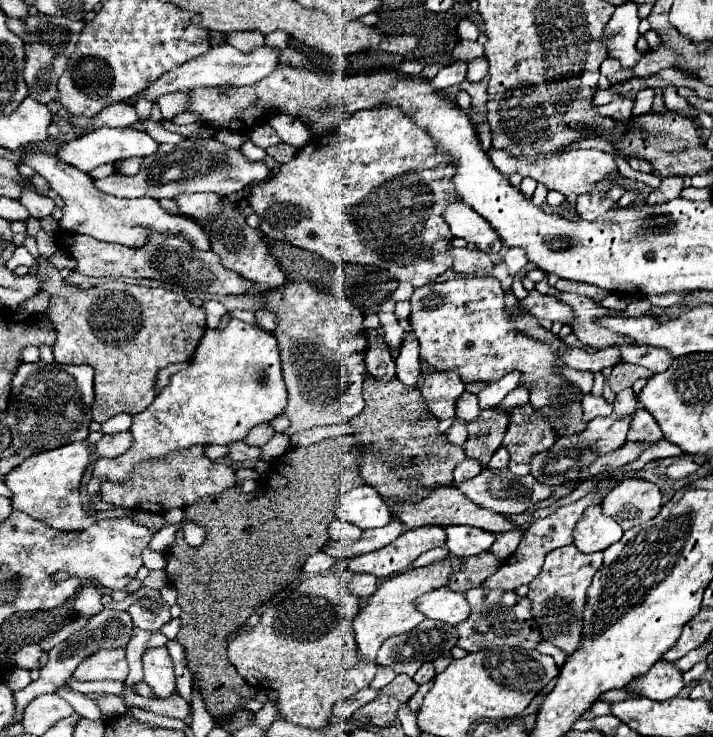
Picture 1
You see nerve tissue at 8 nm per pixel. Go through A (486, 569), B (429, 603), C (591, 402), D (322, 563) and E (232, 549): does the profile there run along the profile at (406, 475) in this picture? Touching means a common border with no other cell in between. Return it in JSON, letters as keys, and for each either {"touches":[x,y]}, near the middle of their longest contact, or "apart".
{"A":"apart","B":"apart","C":"apart","D":"apart","E":{"touches":[356,449]}}

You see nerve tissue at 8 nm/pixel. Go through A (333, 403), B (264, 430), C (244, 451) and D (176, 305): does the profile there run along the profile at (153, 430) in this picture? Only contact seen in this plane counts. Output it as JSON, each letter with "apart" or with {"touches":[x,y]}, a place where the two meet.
{"A":{"touches":[282,371]},"B":{"touches":[253,426]},"C":{"touches":[235,440]},"D":{"touches":[197,344]}}

